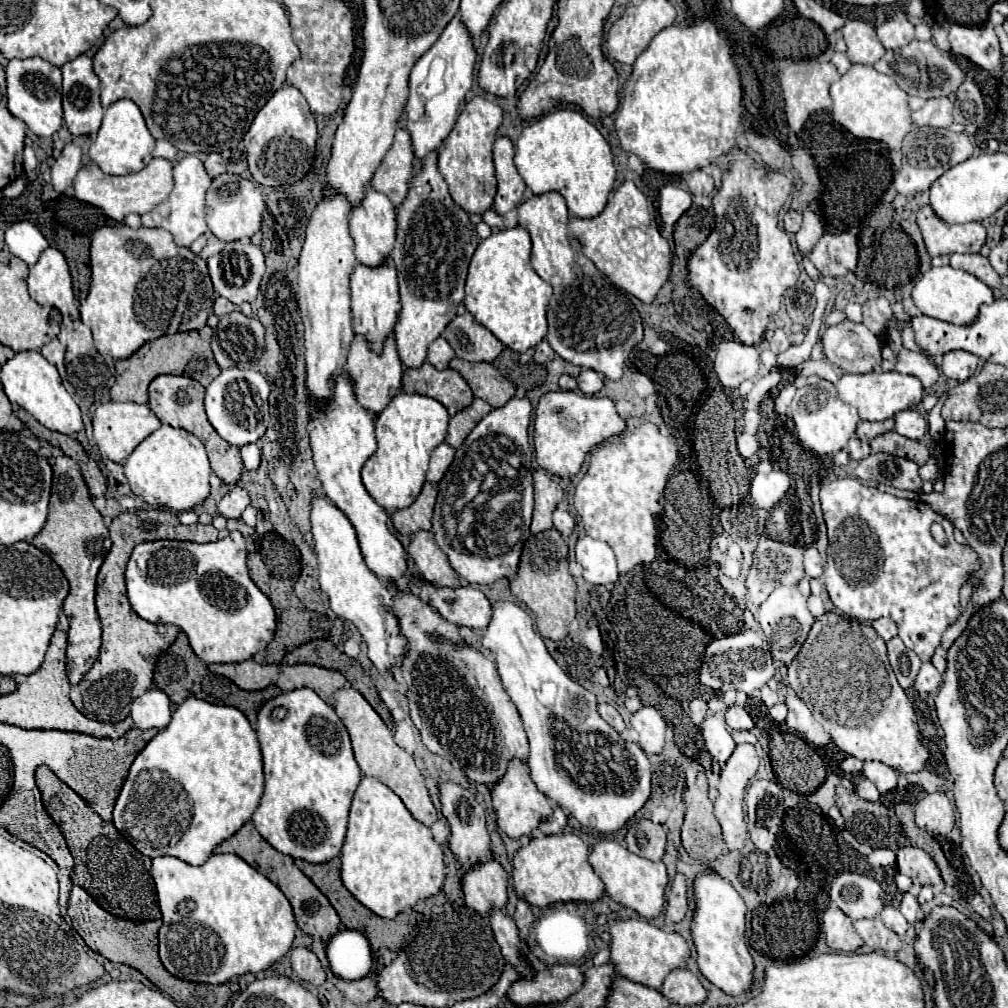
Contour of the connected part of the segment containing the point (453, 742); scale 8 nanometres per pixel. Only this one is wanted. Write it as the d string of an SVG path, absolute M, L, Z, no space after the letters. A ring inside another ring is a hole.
M385 581L385 587L393 593L393 605L391 611L399 619L399 633L407 639L407 655L403 657L401 673L407 683L407 701L409 701L409 711L415 727L421 733L423 743L427 745L429 751L443 755L449 759L455 767L461 767L467 777L475 783L485 783L485 785L495 785L499 777L505 773L507 763L513 757L519 757L521 761L527 761L529 753L529 743L527 735L523 731L521 717L513 703L509 701L507 693L501 687L501 681L497 677L493 661L483 657L475 647L455 647L459 643L461 633L459 627L453 623L447 623L441 615L437 615L427 603L423 603L415 593L411 591L399 591L395 583ZM431 635L443 635L441 641L431 639Z

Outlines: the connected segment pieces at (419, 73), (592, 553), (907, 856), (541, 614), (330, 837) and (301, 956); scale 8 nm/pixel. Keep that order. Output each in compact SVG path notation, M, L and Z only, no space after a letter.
M455 15L447 23L435 45L413 65L407 101L407 131L411 133L415 153L413 175L417 175L417 171L421 169L425 155L429 155L431 151L439 151L447 135L453 131L459 117L459 107L473 83L475 59L477 51L473 45L473 35L467 31L461 17Z
M581 535L575 545L575 553L577 553L577 563L583 569L583 579L587 583L609 585L619 579L615 553L607 543Z
M911 845L897 851L897 869L919 885L937 885L941 881L935 861L923 849Z
M557 529L531 535L523 547L517 575L511 581L511 593L525 603L537 621L541 637L561 641L567 635L567 625L575 619L575 581L567 567L567 543Z
M295 689L267 701L257 717L257 735L265 765L265 793L251 821L267 843L277 851L309 863L325 863L339 855L347 831L347 815L353 793L361 781L359 765L353 757L349 733L335 709L329 707L315 691Z
M305 947L291 949L291 969L301 981L307 981L315 987L325 983L325 971L311 949Z

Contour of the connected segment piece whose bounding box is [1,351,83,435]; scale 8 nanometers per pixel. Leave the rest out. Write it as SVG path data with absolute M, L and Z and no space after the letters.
M39 351L15 353L15 357L3 365L1 383L3 383L5 395L9 397L9 401L23 407L47 429L65 433L65 435L73 435L83 429L79 405L73 401L73 397L63 387L57 369Z

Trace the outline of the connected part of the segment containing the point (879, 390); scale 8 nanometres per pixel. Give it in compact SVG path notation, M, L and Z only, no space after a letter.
M897 371L889 373L865 373L865 375L843 375L837 383L839 399L857 407L863 421L885 421L903 409L915 409L923 399L923 385L913 375L901 375Z

